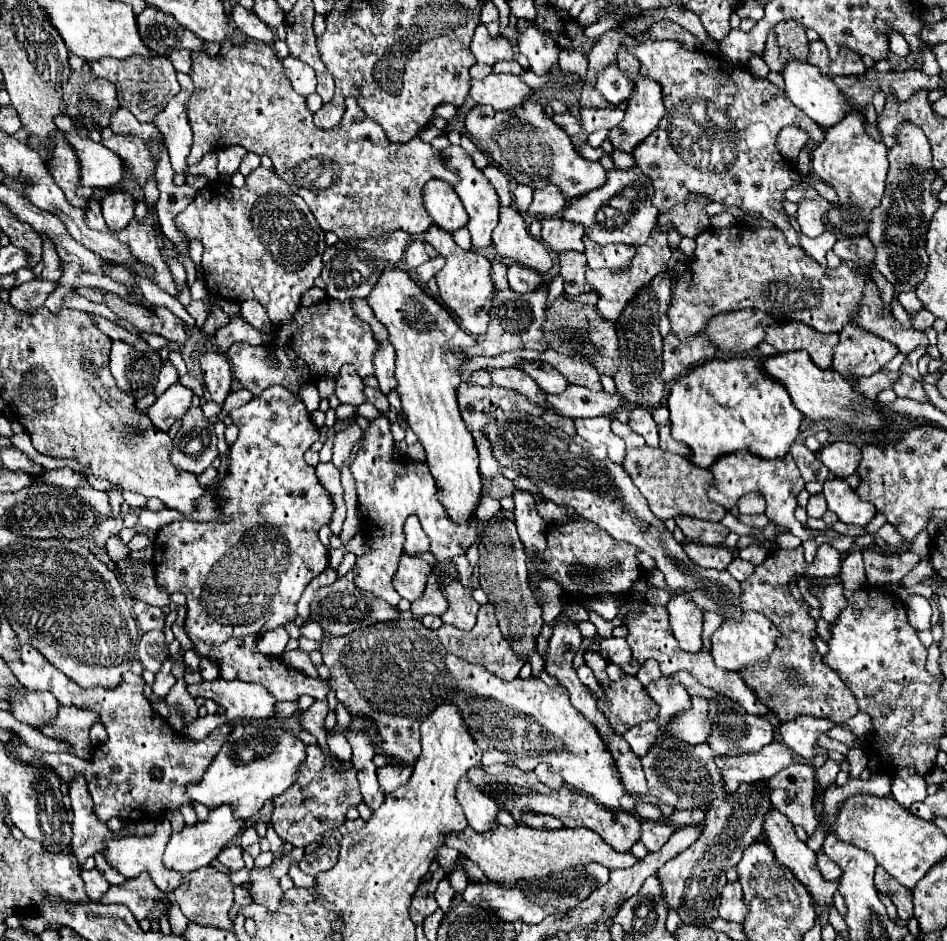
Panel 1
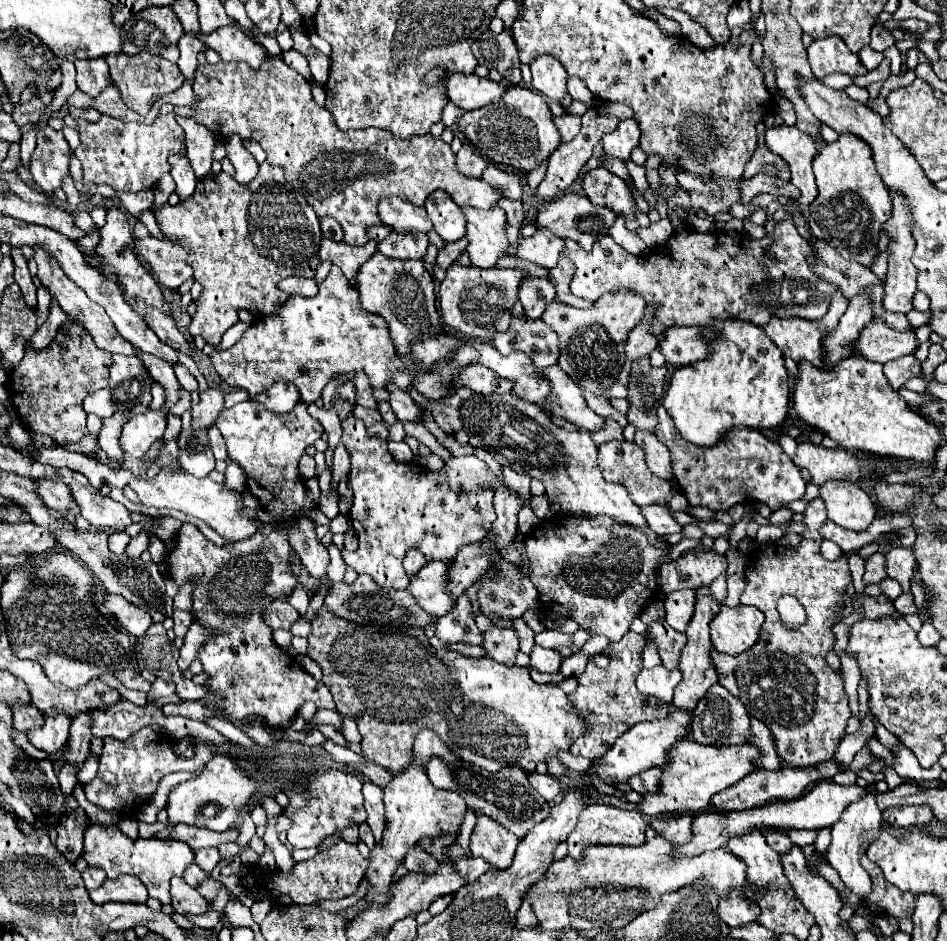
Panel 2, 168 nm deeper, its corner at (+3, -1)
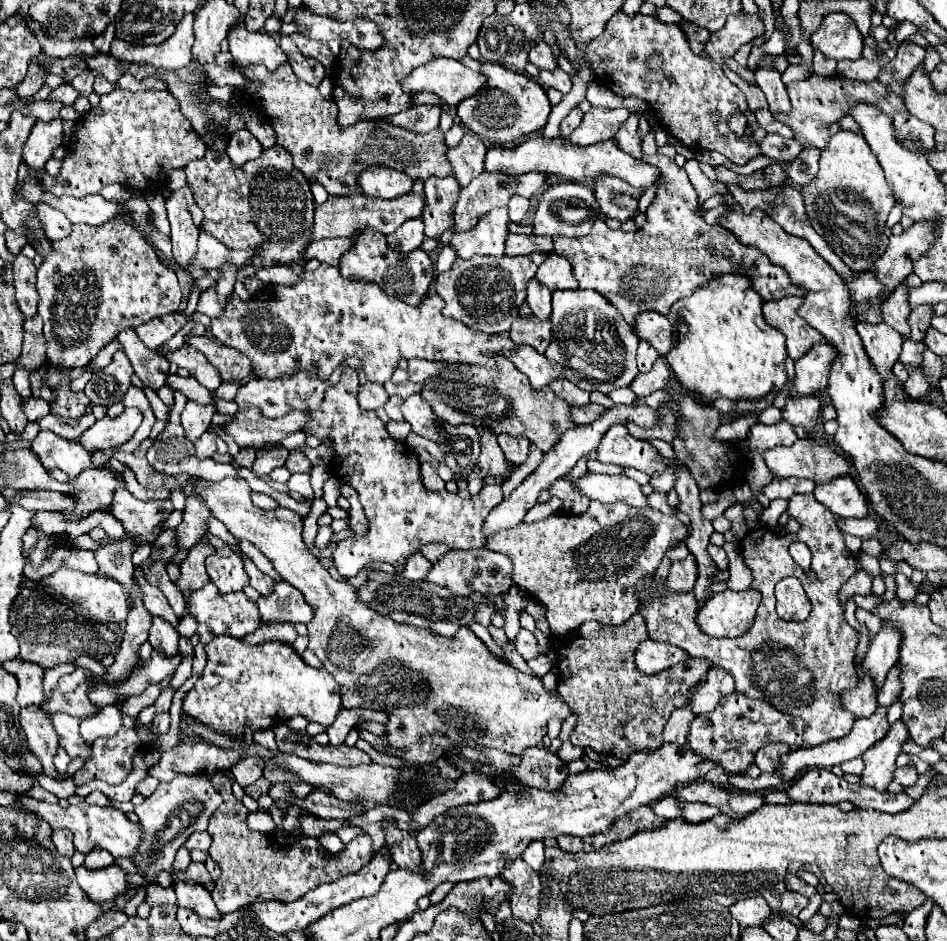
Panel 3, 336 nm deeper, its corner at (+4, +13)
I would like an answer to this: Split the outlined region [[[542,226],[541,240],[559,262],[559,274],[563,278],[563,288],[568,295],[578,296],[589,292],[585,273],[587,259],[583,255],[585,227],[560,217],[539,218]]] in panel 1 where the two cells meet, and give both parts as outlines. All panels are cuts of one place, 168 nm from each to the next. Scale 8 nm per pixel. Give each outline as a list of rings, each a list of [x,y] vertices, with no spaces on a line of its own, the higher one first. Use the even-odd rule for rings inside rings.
[[[560,217],[539,218],[542,226],[541,240],[550,253],[557,255],[564,251],[584,251],[585,227]]]
[[[568,250],[555,255],[559,262],[559,274],[563,278],[563,288],[568,295],[578,296],[589,292],[590,286],[586,282],[585,273],[588,270],[587,259],[583,252]]]

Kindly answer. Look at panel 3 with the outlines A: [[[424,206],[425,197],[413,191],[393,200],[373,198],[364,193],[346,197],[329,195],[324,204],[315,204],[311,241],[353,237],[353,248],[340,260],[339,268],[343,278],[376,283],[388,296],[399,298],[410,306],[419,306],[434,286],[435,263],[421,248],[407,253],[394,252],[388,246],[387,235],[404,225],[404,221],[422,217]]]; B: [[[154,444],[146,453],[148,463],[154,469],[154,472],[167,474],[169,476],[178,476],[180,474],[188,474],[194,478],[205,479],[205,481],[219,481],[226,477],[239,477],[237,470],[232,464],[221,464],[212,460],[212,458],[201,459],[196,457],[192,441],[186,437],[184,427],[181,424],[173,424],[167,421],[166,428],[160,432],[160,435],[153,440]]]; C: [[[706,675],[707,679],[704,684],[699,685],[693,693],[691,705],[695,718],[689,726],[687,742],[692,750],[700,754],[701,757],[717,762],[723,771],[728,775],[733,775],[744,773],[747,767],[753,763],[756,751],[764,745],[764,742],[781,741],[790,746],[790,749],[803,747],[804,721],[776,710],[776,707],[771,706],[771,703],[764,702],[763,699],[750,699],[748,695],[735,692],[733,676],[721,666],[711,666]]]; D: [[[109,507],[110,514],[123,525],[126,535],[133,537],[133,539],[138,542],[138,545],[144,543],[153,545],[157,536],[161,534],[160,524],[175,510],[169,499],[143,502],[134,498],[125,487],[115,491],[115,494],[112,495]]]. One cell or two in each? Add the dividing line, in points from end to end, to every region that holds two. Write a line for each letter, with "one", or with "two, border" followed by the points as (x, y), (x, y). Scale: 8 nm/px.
A: two, border (386, 235), (376, 229), (366, 227), (353, 237)
B: one
C: two, border (734, 692), (727, 695), (713, 710), (695, 716)
D: one

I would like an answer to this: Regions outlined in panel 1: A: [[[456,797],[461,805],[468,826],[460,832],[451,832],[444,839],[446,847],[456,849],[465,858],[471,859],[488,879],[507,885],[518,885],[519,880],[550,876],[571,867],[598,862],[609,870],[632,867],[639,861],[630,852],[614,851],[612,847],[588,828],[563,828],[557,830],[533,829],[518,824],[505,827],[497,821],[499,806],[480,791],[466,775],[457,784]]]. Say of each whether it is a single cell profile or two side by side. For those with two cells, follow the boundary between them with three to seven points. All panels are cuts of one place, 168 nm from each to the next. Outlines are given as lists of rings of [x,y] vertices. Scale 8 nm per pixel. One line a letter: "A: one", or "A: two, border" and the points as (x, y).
A: two, border (498, 824), (481, 832), (468, 826)

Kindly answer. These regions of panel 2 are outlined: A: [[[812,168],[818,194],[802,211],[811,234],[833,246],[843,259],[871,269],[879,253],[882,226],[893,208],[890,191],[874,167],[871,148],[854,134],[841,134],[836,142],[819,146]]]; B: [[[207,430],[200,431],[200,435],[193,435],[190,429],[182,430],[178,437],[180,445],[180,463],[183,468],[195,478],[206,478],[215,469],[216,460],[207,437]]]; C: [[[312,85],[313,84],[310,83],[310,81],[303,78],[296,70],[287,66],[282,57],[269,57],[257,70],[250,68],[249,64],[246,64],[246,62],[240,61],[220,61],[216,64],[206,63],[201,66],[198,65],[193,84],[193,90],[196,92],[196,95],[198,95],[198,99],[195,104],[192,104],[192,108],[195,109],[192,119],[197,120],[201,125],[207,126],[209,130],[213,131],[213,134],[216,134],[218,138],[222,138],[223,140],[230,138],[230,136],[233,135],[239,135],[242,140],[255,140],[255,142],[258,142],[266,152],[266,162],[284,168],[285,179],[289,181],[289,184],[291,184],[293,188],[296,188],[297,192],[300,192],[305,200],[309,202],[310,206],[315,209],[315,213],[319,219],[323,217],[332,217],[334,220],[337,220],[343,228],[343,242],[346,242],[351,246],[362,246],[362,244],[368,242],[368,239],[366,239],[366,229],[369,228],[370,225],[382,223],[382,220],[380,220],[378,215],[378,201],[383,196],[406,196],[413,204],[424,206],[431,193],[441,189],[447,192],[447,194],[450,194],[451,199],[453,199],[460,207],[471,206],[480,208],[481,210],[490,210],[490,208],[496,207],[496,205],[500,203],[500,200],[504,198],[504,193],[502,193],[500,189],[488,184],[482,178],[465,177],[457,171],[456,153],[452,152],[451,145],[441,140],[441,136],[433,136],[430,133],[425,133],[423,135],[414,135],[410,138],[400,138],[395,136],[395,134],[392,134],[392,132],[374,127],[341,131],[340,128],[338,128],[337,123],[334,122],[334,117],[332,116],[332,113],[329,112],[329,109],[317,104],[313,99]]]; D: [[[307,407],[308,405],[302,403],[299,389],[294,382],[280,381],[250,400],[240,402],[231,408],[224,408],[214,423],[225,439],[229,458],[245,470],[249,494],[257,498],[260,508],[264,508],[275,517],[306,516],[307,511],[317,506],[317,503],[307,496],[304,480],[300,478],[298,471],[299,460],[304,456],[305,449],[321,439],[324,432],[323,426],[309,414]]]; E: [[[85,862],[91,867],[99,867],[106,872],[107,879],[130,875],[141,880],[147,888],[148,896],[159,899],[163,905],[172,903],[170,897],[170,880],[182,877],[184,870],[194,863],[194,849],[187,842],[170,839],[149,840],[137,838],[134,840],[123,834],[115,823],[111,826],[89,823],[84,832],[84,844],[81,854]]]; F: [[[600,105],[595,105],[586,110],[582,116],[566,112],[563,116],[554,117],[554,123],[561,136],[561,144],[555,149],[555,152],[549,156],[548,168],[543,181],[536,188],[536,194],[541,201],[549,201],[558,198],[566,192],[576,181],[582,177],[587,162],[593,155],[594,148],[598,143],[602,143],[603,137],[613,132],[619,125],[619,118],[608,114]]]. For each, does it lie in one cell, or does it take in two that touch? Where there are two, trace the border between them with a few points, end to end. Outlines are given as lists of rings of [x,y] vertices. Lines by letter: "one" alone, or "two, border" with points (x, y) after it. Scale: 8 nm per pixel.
A: one
B: one
C: one
D: two, border (252, 398), (255, 402), (260, 403), (267, 410), (275, 414), (285, 414), (301, 403)
E: one
F: two, border (582, 116), (578, 134), (562, 143)

